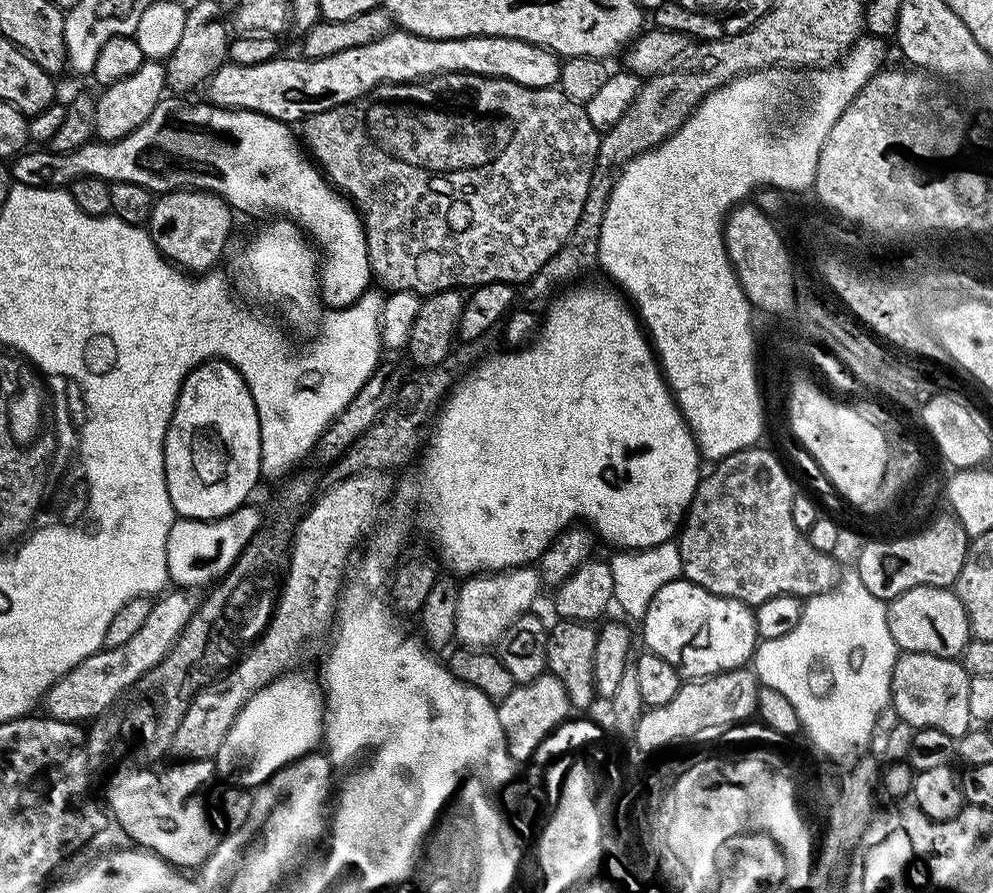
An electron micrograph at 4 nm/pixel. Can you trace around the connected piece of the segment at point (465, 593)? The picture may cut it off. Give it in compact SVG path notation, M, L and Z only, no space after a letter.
M532 566L509 568L502 572L473 574L459 585L457 594L457 616L455 639L461 645L477 650L487 649L495 645L500 635L520 616L529 611L528 608L536 600L536 594L542 590L537 569Z

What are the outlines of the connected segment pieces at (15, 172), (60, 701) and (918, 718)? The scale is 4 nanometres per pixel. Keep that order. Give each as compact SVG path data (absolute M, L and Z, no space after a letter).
M165 98L154 106L154 114L138 126L126 138L103 141L93 139L78 150L58 154L51 147L37 147L37 152L25 151L11 161L10 171L13 181L22 186L35 188L67 189L75 180L83 176L116 183L136 183L147 188L152 194L178 191L180 189L200 189L220 196L229 207L240 212L281 212L293 225L299 226L309 237L316 239L315 247L324 256L318 272L318 292L329 305L329 309L346 308L354 303L363 292L369 291L372 271L368 265L364 228L360 214L355 207L329 181L325 173L310 159L302 147L297 133L291 132L289 125L275 120L266 114L237 108L218 108L214 104L199 102L187 104L184 98Z
M189 589L172 591L176 592L167 591L153 603L145 624L128 642L121 646L101 649L56 680L43 698L42 706L45 713L60 721L72 723L91 721L105 712L142 674L153 669L172 648L199 608L200 598L195 591Z
M910 652L901 655L896 662L896 669L892 671L892 699L891 711L896 711L903 723L909 724L914 730L919 728L933 728L948 734L953 738L964 736L974 724L970 714L970 677L963 663L956 658L931 656L921 652Z

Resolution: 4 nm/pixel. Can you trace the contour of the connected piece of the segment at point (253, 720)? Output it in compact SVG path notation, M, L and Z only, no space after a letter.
M289 670L277 680L272 680L264 688L260 688L242 706L240 713L234 718L218 754L214 758L217 773L224 776L233 785L256 790L267 783L276 772L282 771L285 765L300 760L311 753L321 743L324 735L324 698L322 688L300 670Z

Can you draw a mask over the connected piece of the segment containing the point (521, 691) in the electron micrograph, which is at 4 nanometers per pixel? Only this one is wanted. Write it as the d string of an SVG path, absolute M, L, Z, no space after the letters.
M545 674L512 688L510 694L506 694L506 698L499 701L496 709L512 761L521 762L520 760L528 759L531 761L540 744L569 719L568 712L570 713L568 695L556 676Z

